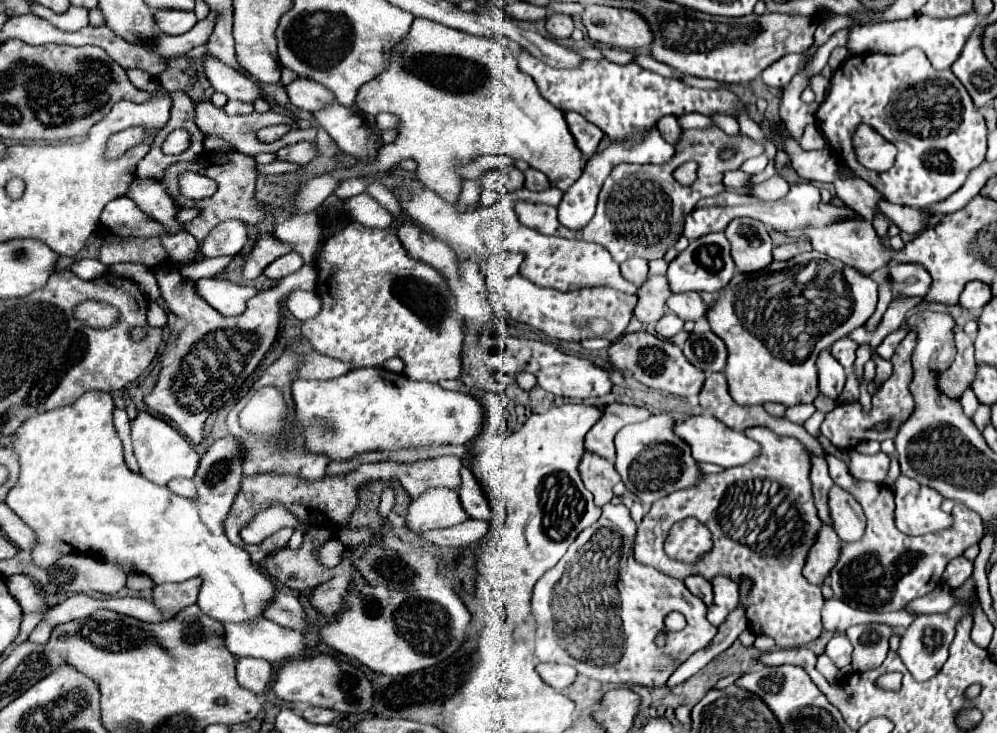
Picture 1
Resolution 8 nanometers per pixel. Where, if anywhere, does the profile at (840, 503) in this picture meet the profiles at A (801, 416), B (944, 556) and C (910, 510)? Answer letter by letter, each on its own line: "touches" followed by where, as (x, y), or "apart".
A: apart
B: touches (862, 510)
C: apart

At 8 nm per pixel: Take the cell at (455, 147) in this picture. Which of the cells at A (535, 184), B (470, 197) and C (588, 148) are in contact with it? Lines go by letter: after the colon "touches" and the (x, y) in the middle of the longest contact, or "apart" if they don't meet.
A: touches (543, 173)
B: touches (459, 192)
C: touches (572, 136)

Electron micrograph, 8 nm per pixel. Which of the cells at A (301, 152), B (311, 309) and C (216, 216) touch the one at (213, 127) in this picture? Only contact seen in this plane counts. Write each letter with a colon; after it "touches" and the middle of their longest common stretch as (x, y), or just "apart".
A: touches (294, 143)
B: apart
C: touches (243, 153)

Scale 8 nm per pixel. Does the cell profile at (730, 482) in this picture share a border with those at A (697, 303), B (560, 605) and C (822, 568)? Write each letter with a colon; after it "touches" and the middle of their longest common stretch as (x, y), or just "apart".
A: apart
B: touches (650, 565)
C: touches (806, 561)

